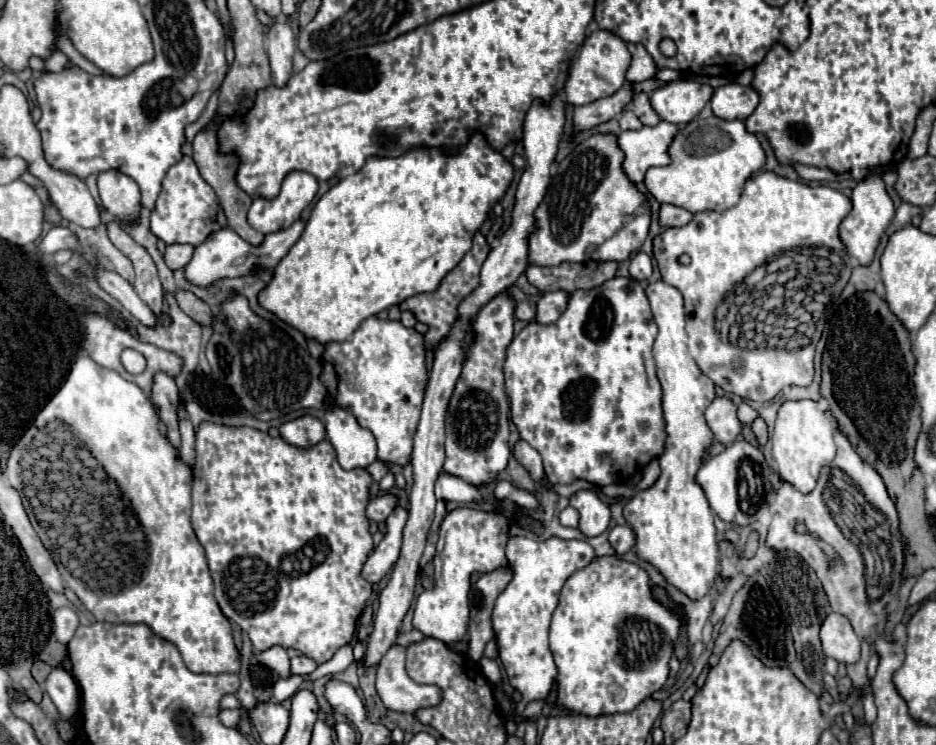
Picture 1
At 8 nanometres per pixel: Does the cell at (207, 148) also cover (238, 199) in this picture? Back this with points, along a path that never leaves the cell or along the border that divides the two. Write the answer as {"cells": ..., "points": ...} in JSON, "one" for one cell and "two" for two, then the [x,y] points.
{"cells":"one","points":[[221,172]]}

